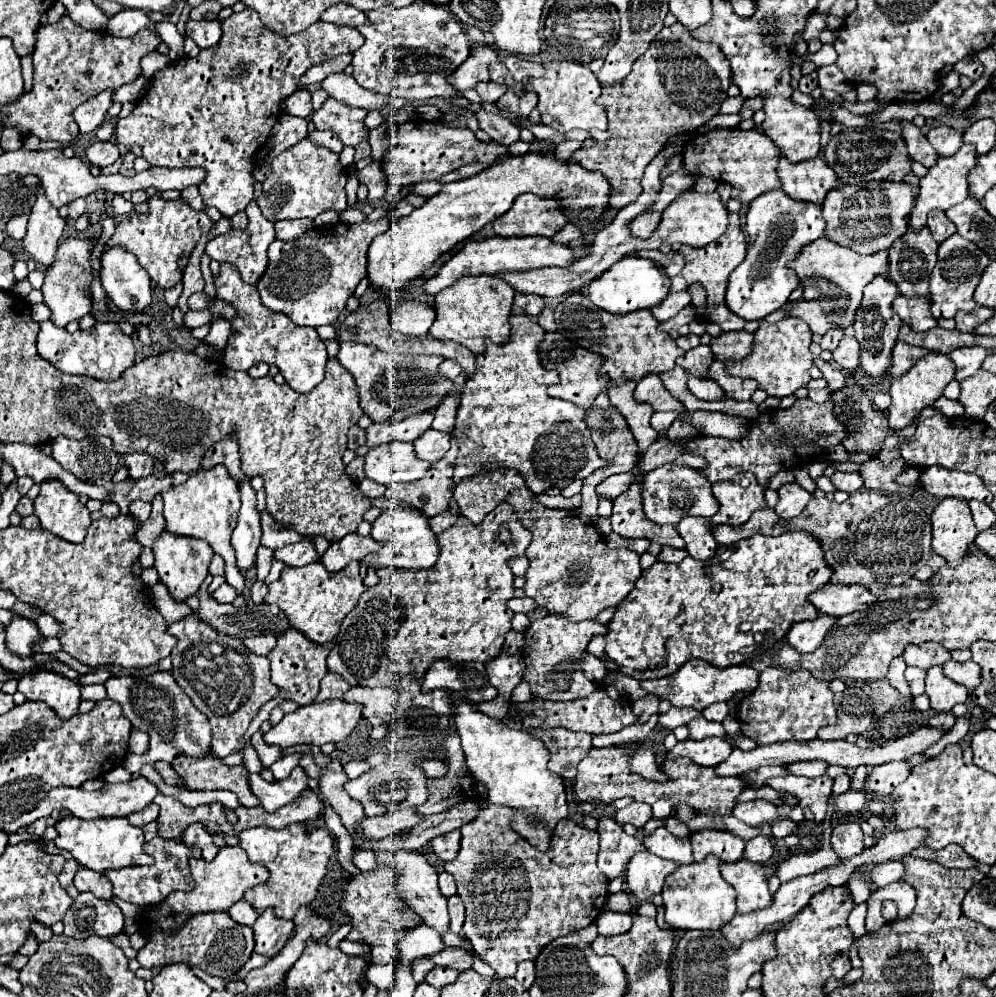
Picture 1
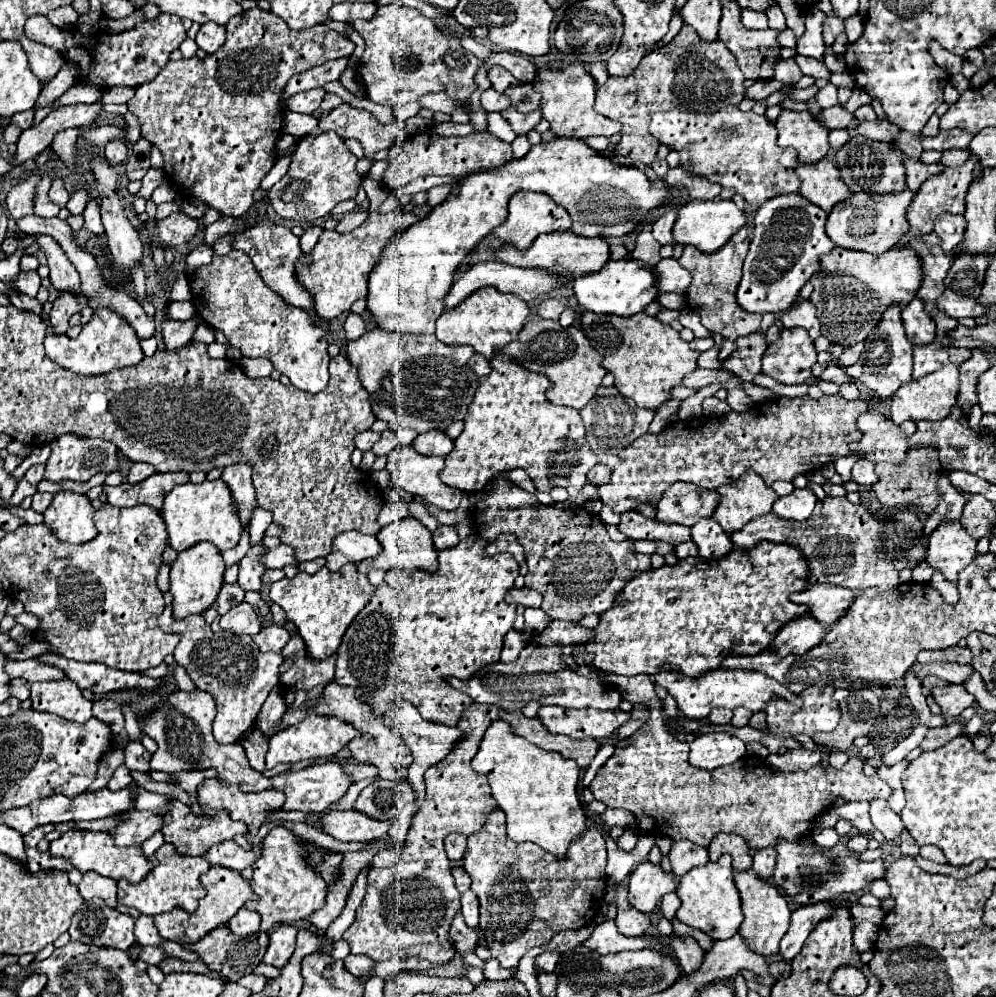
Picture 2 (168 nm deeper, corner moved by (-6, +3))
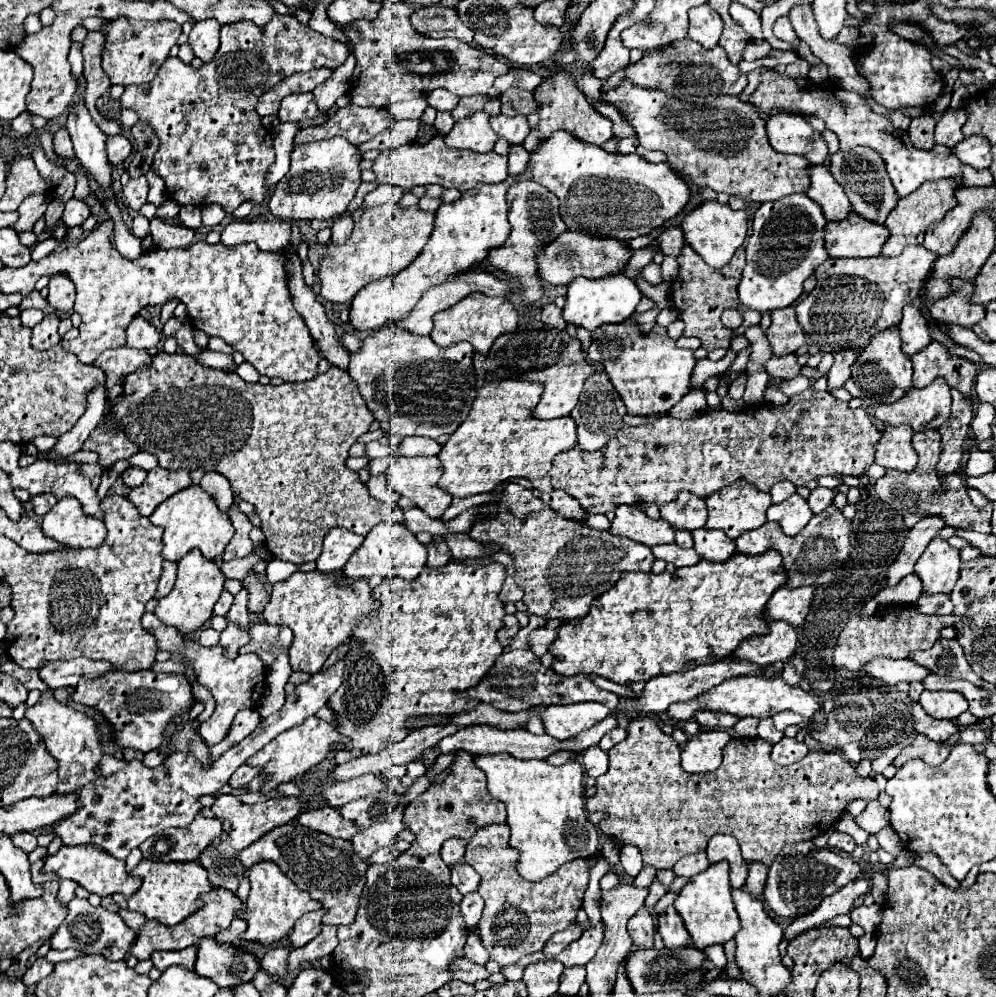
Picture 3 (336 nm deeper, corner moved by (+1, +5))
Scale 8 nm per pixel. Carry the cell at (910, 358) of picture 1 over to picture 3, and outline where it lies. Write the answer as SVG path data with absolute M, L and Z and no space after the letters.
M932 342L910 360L914 366L914 388L926 388L936 378L944 378L946 384L958 390L964 398L972 398L972 386L978 374L976 364L950 356L948 348L938 342Z

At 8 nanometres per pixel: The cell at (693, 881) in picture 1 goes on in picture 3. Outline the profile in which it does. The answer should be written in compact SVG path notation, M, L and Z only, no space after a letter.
M726 862L712 864L708 870L692 876L686 882L686 886L682 888L682 892L674 904L676 904L678 914L684 918L684 924L686 924L686 930L688 930L692 942L700 948L706 948L712 944L724 944L724 942L732 940L740 930L740 918L734 908Z

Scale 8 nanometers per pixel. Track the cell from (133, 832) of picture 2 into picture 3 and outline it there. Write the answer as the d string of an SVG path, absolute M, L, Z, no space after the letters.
M340 660L334 666L310 676L310 680L298 684L296 690L288 694L282 710L264 718L248 738L232 746L208 768L204 768L192 752L174 752L156 768L144 766L142 760L132 760L120 772L104 778L100 776L98 780L78 788L78 810L72 816L64 818L58 826L54 826L52 832L62 838L64 846L92 844L118 860L126 860L132 848L138 848L146 838L158 834L160 830L172 826L188 826L188 822L192 822L194 816L202 810L202 804L198 802L200 796L218 792L228 782L232 772L242 766L252 754L264 748L272 738L292 726L298 726L300 722L304 722L304 718L314 716L322 706L326 706L328 698L342 684L344 666L344 660Z

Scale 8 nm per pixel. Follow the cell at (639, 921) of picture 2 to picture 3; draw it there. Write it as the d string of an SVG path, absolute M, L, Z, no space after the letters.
M646 908L638 910L638 914L634 914L628 922L628 932L630 932L636 948L652 948L654 946L654 932L656 932L652 914Z

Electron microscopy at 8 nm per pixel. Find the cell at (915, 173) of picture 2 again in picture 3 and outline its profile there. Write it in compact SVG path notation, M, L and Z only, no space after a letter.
M766 68L766 72L762 72L762 76L760 76L758 88L748 96L748 102L754 104L764 114L768 114L772 110L780 110L780 112L794 112L800 116L822 118L826 122L826 128L838 136L842 152L846 152L854 146L868 146L872 150L876 150L880 154L880 158L884 160L886 172L900 198L918 190L918 186L924 184L926 180L948 178L954 182L954 186L962 186L962 164L952 152L936 154L936 152L916 150L912 146L906 130L894 128L888 116L880 116L880 114L872 112L860 94L844 94L844 90L832 82L810 84L806 88L800 88L794 78L778 74L774 68Z

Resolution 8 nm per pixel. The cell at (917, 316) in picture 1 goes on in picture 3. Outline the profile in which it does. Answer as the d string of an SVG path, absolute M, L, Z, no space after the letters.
M908 304L904 308L904 316L902 316L902 322L898 324L898 330L902 338L902 350L908 356L918 354L932 342L928 320L914 304Z

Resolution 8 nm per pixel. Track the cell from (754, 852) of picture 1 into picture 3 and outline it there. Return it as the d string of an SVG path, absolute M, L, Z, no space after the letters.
M754 862L748 866L748 880L744 884L744 890L748 890L748 894L752 894L754 898L760 898L764 892L764 884L766 884L766 874L768 874L768 866Z

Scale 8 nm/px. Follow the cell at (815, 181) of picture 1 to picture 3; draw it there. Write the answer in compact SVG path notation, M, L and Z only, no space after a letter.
M824 164L810 166L810 178L812 178L812 184L810 184L810 190L806 192L808 198L812 198L822 206L828 222L844 220L852 212L852 204L846 192L842 190L842 186L830 174L830 170Z

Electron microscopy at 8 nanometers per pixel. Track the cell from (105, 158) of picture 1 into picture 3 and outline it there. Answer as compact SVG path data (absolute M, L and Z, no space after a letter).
M118 134L118 136L110 136L106 142L106 152L108 152L108 160L112 166L118 166L122 162L128 160L130 152L132 152L132 144L126 136Z

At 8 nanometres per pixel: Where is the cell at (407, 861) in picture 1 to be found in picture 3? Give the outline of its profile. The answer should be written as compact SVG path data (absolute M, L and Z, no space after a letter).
M470 932L468 934L468 942L466 942L466 958L468 960L472 960L474 964L486 964L488 960L490 960L490 954L488 954L488 950L482 946L482 942L480 942L480 936L478 934L474 934L474 932Z

